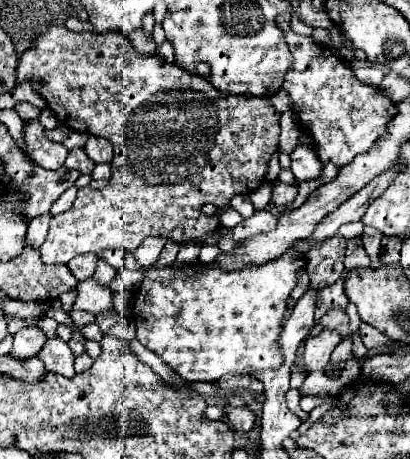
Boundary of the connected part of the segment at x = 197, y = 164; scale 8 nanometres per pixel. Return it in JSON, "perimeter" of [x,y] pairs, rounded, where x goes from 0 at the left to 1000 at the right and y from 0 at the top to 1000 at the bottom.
{"perimeter":[[[127,57],[107,78],[98,78],[83,100],[73,109],[63,109],[54,118],[54,126],[44,131],[39,144],[39,161],[44,161],[44,179],[54,179],[54,166],[78,166],[83,174],[83,192],[88,200],[102,205],[102,214],[117,222],[122,240],[137,248],[137,257],[146,261],[146,270],[156,270],[161,279],[176,279],[185,288],[210,288],[210,292],[229,292],[229,296],[249,296],[259,301],[273,318],[278,318],[278,349],[273,349],[273,383],[268,383],[268,401],[254,414],[224,414],[224,410],[195,410],[180,453],[171,453],[156,466],[137,466],[122,479],[122,501],[112,514],[112,527],[98,540],[102,566],[112,575],[161,575],[171,562],[190,558],[190,553],[239,553],[244,545],[259,540],[298,540],[312,549],[327,549],[351,519],[361,514],[390,514],[390,519],[410,519],[439,532],[459,532],[459,527],[493,527],[493,519],[512,505],[527,505],[537,495],[537,479],[527,471],[502,471],[493,462],[498,440],[522,444],[532,453],[551,453],[561,431],[571,423],[610,423],[620,418],[639,397],[644,397],[644,379],[654,366],[654,353],[663,344],[668,331],[678,331],[678,296],[683,296],[683,253],[673,253],[673,240],[659,222],[659,214],[605,214],[605,209],[566,209],[566,205],[537,205],[537,196],[527,196],[502,170],[488,166],[468,166],[454,153],[444,153],[429,139],[415,139],[405,131],[395,131],[380,118],[366,122],[346,122],[317,92],[312,78],[302,74],[234,74],[234,70],[176,70],[156,57]]]}

